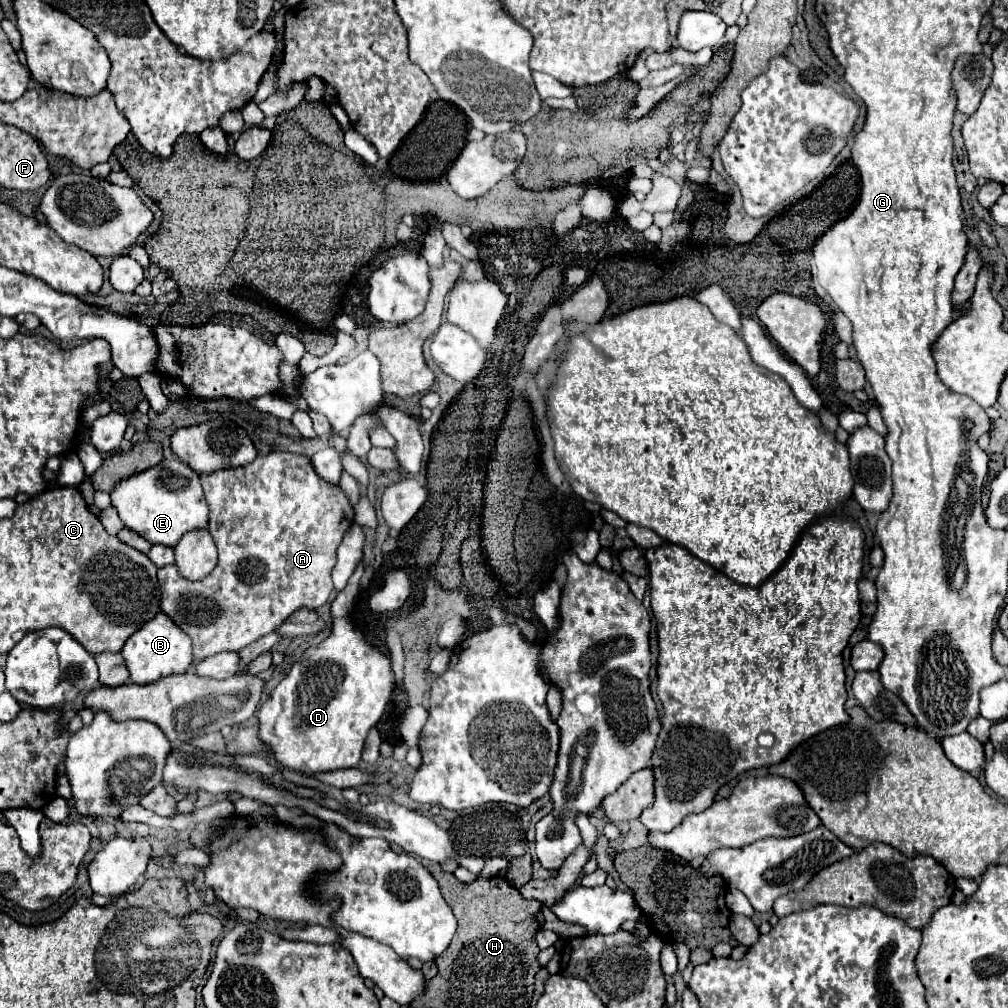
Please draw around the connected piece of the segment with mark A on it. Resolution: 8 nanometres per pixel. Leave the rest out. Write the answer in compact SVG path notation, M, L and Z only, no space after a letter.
M270 452L266 456L258 456L254 462L250 464L244 464L244 466L238 466L238 468L224 468L224 470L216 470L216 472L210 472L210 474L202 474L200 476L202 480L202 488L206 492L206 500L208 500L208 506L210 506L210 534L218 546L218 566L214 568L214 572L210 572L204 580L198 580L198 582L188 582L186 578L182 578L176 570L176 566L164 566L158 570L158 580L160 580L160 588L162 588L162 610L188 634L192 636L192 646L194 646L194 658L196 660L202 660L202 658L208 658L212 654L218 654L218 652L224 652L224 650L240 650L244 646L248 646L250 642L262 638L264 634L270 634L276 630L278 624L282 624L282 620L286 620L286 616L290 616L292 612L300 610L300 608L320 608L322 604L328 602L334 586L332 586L332 578L330 578L330 572L336 564L336 550L342 542L342 536L346 532L346 528L350 528L352 520L354 520L354 510L352 510L352 504L348 502L346 494L334 486L334 484L328 484L326 480L322 480L310 458L308 456L302 456L302 454L292 454L292 452Z

